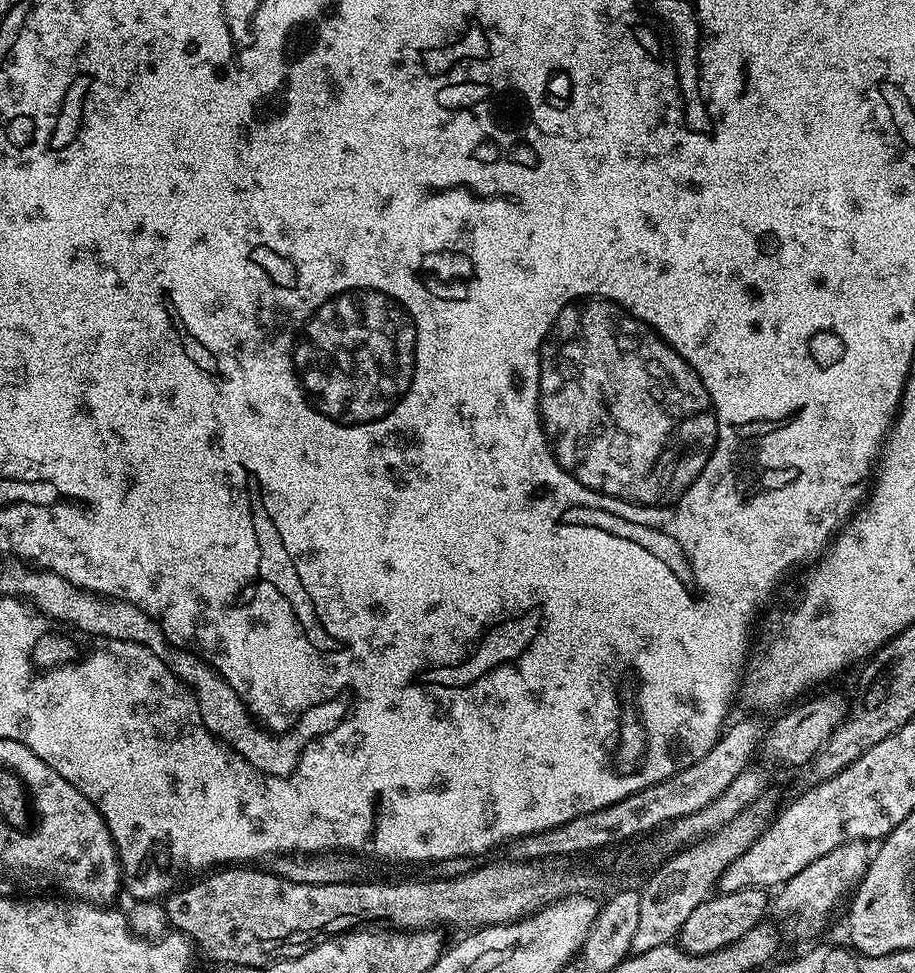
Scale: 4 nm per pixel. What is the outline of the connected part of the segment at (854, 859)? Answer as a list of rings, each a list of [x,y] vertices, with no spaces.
[[[844,841],[834,850],[830,850],[830,854],[822,854],[822,858],[810,862],[810,866],[806,866],[806,870],[794,874],[794,878],[785,882],[771,901],[771,915],[776,915],[775,919],[781,925],[784,923],[796,936],[808,936],[811,932],[818,931],[827,922],[832,907],[844,895],[845,899],[860,883],[861,877],[866,874],[868,869],[869,859],[870,848],[865,841]]]

